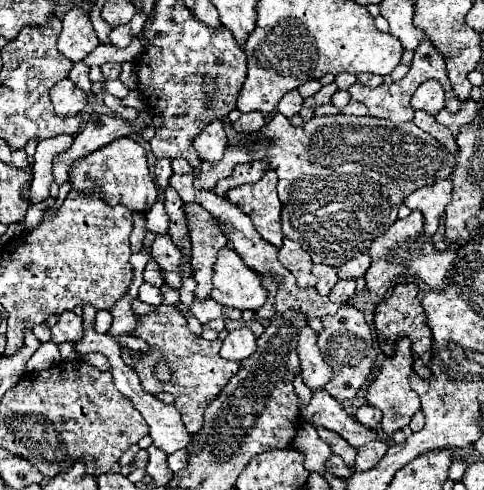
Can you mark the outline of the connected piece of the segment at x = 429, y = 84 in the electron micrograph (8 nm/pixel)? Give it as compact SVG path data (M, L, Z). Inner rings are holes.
M436 79L424 81L416 89L416 93L412 97L412 107L414 109L422 109L422 111L426 111L430 115L436 115L440 109L444 109L444 105L446 105L444 89Z

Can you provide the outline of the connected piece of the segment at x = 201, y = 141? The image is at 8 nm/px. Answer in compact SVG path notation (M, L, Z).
M216 119L208 127L204 127L204 131L194 141L194 147L200 155L200 159L210 161L210 163L222 159L226 145L228 145L228 137L224 131L224 123L220 119Z

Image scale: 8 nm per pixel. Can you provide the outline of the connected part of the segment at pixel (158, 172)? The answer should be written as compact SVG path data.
M158 159L158 161L156 161L156 167L154 167L154 179L156 179L156 183L158 183L162 189L166 189L168 179L170 179L170 175L172 175L170 163L172 163L172 159Z

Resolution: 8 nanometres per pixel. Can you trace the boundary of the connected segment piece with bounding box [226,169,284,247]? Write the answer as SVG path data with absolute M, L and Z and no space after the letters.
M268 169L260 181L250 185L234 187L226 193L238 209L242 209L254 223L256 231L272 245L282 245L282 221L280 221L280 199L276 193L276 171Z

